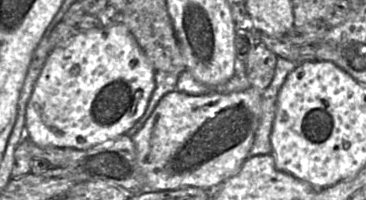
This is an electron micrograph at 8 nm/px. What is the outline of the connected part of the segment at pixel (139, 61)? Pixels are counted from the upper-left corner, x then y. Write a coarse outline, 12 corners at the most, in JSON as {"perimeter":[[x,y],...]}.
{"perimeter":[[126,25],[49,53],[25,137],[87,150],[126,134],[155,89]]}

